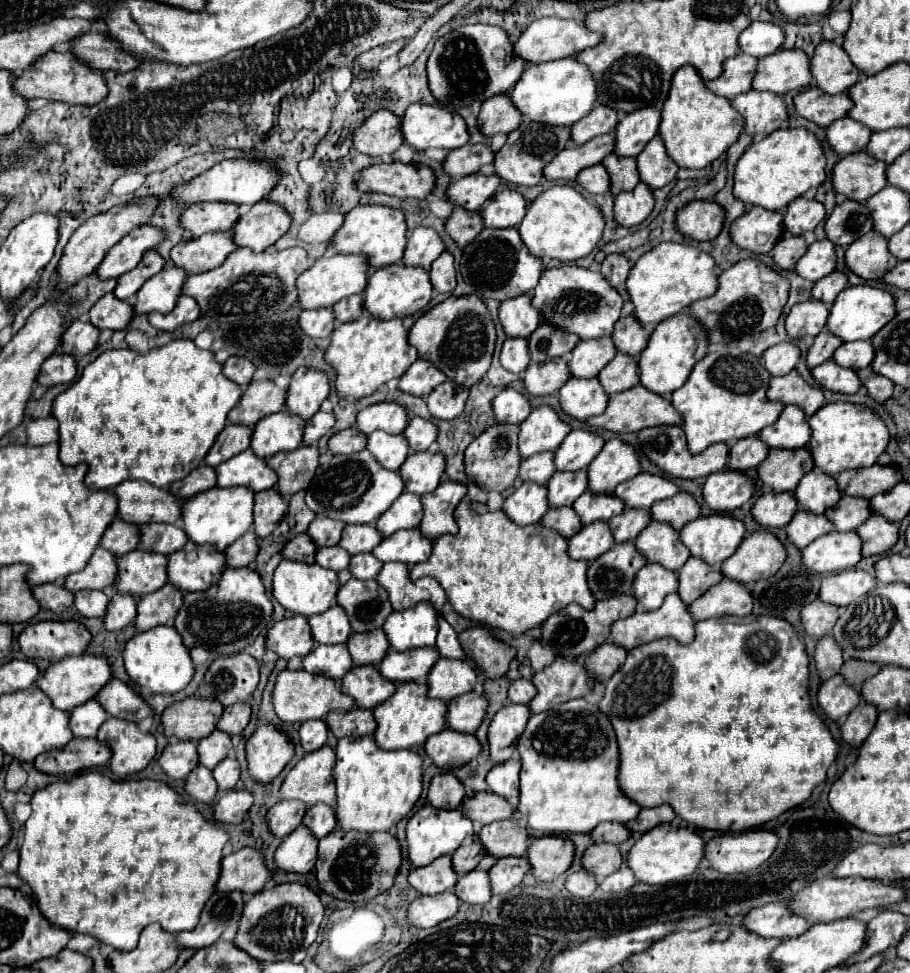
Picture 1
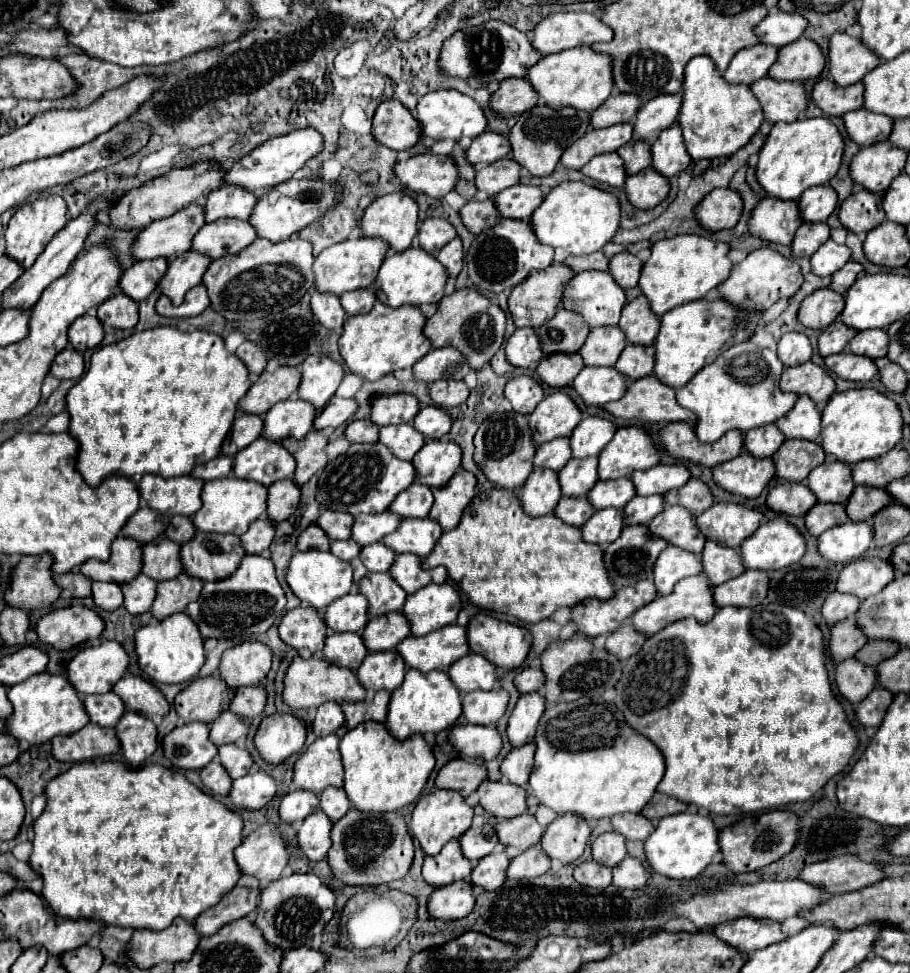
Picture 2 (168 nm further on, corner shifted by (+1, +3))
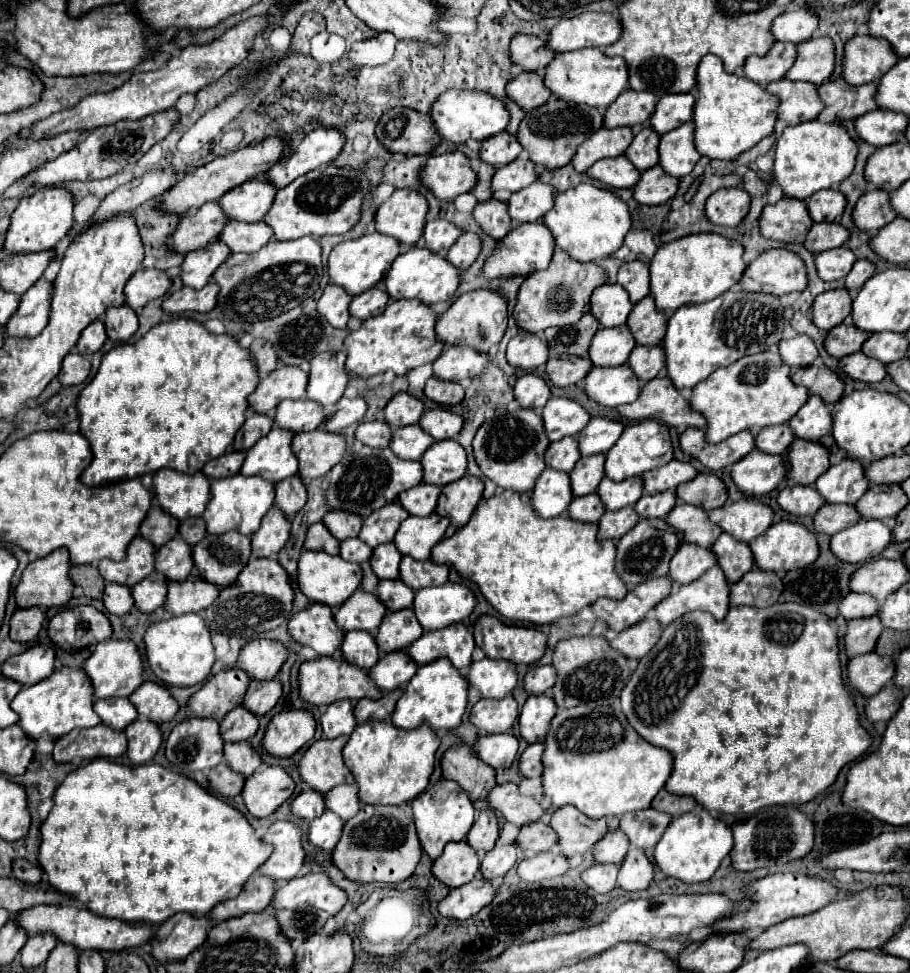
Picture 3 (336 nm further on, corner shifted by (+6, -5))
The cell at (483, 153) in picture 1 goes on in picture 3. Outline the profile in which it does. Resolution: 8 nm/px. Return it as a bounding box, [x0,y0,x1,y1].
[481,131,523,167]

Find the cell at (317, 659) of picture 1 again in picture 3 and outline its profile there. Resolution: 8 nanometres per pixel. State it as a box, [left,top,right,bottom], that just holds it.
[341,631,379,669]

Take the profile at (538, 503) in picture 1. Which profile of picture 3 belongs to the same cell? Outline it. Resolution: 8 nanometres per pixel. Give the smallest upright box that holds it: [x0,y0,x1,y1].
[531,467,573,517]

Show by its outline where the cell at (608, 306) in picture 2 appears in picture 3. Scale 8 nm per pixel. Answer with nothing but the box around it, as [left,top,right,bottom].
[591,285,633,327]

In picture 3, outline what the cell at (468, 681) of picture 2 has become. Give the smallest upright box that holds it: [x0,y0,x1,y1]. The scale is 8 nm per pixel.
[467,659,519,699]

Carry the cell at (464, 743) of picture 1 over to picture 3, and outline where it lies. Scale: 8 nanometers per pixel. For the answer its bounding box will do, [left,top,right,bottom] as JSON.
[475,733,519,769]

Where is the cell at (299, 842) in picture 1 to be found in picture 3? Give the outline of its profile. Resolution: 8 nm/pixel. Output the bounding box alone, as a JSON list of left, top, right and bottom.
[309,809,343,851]

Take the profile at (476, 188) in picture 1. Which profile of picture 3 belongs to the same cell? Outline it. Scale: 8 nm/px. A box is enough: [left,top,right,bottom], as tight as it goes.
[491,157,539,193]

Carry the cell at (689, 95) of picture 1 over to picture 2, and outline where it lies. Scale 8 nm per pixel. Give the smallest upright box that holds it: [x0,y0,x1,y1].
[678,57,762,159]

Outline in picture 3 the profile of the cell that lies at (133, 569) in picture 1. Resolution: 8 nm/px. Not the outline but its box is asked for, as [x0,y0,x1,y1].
[155,535,193,581]

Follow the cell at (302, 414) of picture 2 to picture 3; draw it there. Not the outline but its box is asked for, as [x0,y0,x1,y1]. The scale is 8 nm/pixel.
[275,399,323,433]

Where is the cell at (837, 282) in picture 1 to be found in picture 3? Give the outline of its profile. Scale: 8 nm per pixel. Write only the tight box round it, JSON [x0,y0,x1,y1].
[845,259,875,289]

